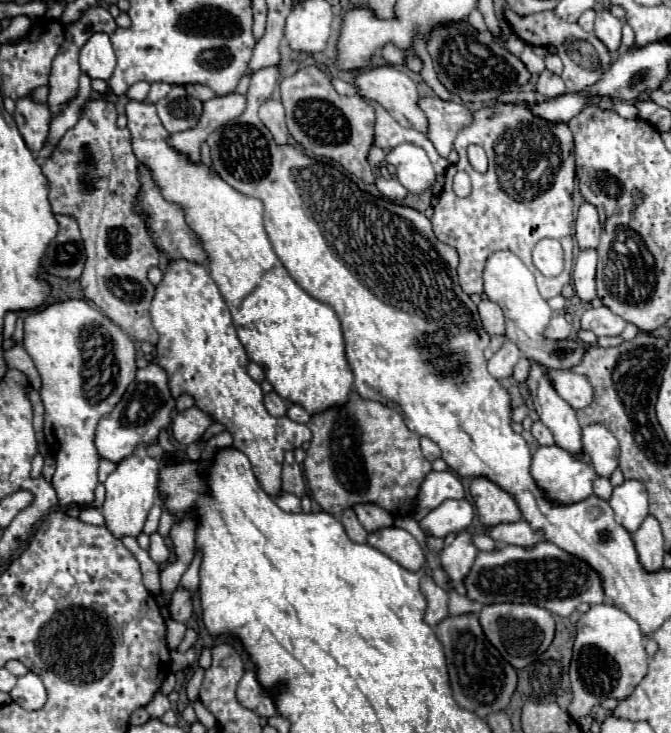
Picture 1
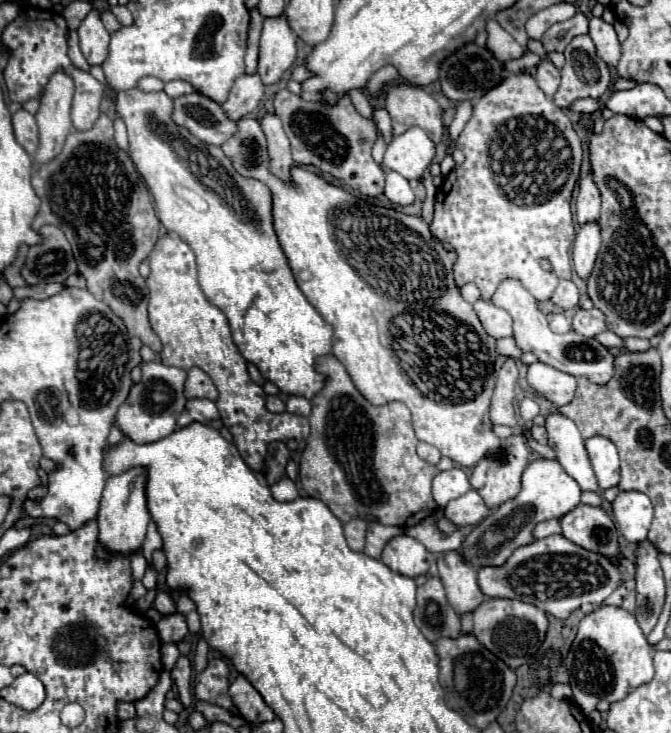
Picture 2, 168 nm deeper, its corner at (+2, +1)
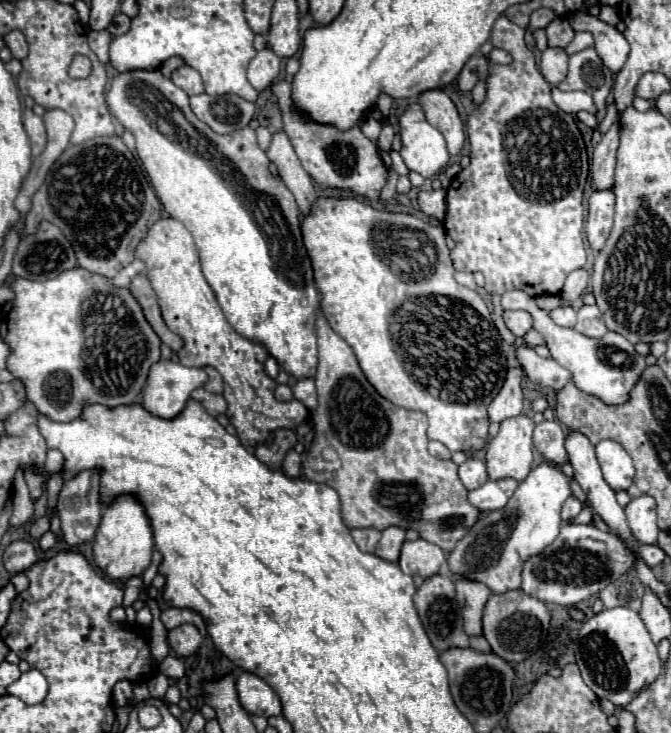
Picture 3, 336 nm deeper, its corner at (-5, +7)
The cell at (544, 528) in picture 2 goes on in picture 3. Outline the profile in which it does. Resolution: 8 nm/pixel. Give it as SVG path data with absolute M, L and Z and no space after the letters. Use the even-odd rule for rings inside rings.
M568 498L568 502L564 504L564 508L562 508L562 520L564 522L570 522L578 512L580 512L580 508L582 508L582 504L580 504L580 500L578 498Z

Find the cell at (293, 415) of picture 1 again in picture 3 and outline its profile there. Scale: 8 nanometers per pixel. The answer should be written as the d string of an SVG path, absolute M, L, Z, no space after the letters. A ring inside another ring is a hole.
M304 378L304 380L298 380L292 388L294 392L294 398L298 402L302 402L308 410L314 410L316 408L316 386L314 386L314 380L312 378Z

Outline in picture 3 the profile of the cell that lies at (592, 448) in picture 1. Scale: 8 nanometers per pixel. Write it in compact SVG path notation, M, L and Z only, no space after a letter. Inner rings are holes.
M602 440L596 444L596 458L600 462L604 480L612 490L626 490L634 478L634 464L628 452L614 440Z

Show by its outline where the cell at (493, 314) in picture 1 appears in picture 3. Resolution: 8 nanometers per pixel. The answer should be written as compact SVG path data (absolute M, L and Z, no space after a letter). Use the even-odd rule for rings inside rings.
M504 310L502 318L504 318L504 324L506 324L518 338L522 338L522 336L532 328L532 318L530 318L530 314L526 314L526 312L522 312L522 310Z

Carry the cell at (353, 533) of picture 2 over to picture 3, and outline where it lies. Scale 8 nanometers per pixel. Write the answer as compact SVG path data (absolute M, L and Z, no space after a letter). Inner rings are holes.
M354 528L352 538L362 552L374 552L378 538L380 538L380 530L376 530L376 528Z

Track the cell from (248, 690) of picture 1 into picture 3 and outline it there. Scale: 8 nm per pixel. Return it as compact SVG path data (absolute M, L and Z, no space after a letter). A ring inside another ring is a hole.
M242 672L236 680L236 690L238 690L238 698L240 704L244 706L246 712L256 714L256 716L280 716L282 708L280 708L280 698L274 694L274 690L256 674L250 672Z

